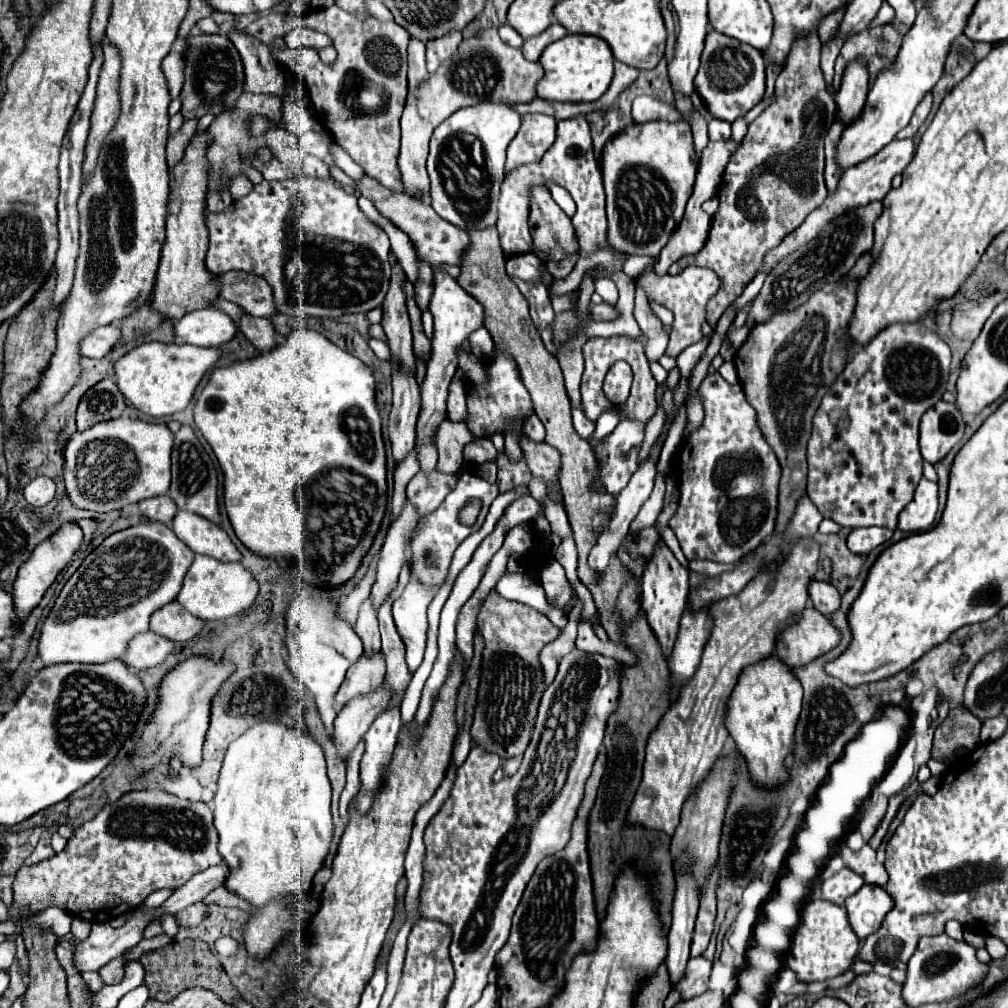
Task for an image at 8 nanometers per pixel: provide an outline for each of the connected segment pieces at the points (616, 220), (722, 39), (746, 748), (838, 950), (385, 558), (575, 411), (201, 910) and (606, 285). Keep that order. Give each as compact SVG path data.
M684 120L632 124L608 140L602 150L602 178L612 248L624 254L656 258L684 216L696 168L692 130Z
M710 30L706 36L706 48L702 52L702 66L694 80L698 94L702 96L708 112L726 122L734 122L754 108L764 96L764 58L762 52L732 40L716 30Z
M768 656L742 670L736 688L728 698L726 728L740 754L748 760L752 776L760 778L760 784L776 784L776 780L784 780L784 758L792 750L800 706L802 686L792 668L784 666L778 656Z
M812 900L802 910L802 922L792 938L792 948L786 954L786 966L796 972L802 982L822 982L846 972L858 948L860 940L848 922L846 908L828 900Z
M406 500L402 512L388 528L386 542L382 546L378 568L376 568L376 580L372 586L372 602L376 610L388 600L392 588L396 586L398 574L408 560L408 544L410 544L408 540L418 520L420 520L418 508L410 500Z
M578 404L578 406L574 406L572 408L572 420L574 420L574 430L578 432L578 436L580 438L584 438L594 450L598 448L598 446L602 446L604 444L604 438L600 438L600 440L596 440L594 438L594 430L596 430L596 422L592 422L588 416L586 416L586 412L584 412L584 406L582 404Z
M196 902L196 904L184 908L182 912L176 912L174 918L176 918L180 928L188 928L190 930L190 928L196 928L198 924L202 924L208 918L208 914L210 914L210 904Z
M600 278L600 280L596 280L596 282L594 282L594 292L596 292L596 294L600 294L600 296L602 296L602 300L604 300L604 302L608 302L608 304L614 304L614 300L616 300L614 282L612 282L612 280L608 280L608 278Z

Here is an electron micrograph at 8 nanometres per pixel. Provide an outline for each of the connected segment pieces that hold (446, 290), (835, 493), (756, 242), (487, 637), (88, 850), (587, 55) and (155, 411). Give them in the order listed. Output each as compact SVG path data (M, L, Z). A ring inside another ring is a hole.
M434 268L434 296L430 300L430 312L434 316L434 338L432 338L432 356L428 360L428 370L424 384L420 386L420 400L422 410L418 416L418 460L420 470L434 468L438 454L432 444L432 434L436 426L446 418L446 398L448 398L448 386L450 380L458 368L458 350L462 348L462 342L470 336L470 332L484 326L484 308L482 304L472 298L468 292L464 292L458 282L442 272L440 268Z
M892 324L892 326L884 328L884 332L880 332L872 340L872 344L868 344L868 348L860 348L860 352L854 352L850 356L844 372L840 374L840 380L836 380L836 384L830 388L828 396L824 396L824 400L814 416L814 430L812 430L812 438L808 442L808 498L816 504L816 508L820 510L820 514L824 518L834 520L836 524L840 524L844 528L862 528L862 526L882 526L882 528L890 528L890 530L896 528L900 510L908 504L908 500L912 500L916 484L922 478L922 456L918 450L920 416L942 398L942 394L946 392L948 374L950 374L950 348L934 332L926 330L924 324Z
M818 32L800 40L792 48L788 64L776 78L774 102L748 126L748 134L732 154L718 186L718 212L712 218L710 236L704 248L688 258L680 258L669 270L672 274L686 266L708 266L720 278L720 290L706 306L706 322L716 330L724 308L734 302L746 284L760 270L764 256L776 248L788 232L794 232L806 216L828 196L824 186L824 136L834 122L836 102L828 94L820 70Z
M496 590L480 604L476 616L476 630L482 636L482 666L480 666L480 686L478 686L478 704L474 708L474 722L470 736L474 746L480 746L486 752L498 754L502 760L524 754L530 744L530 734L534 718L538 714L544 684L544 670L540 664L540 650L556 640L562 630L554 626L538 610L502 598Z
M132 790L118 802L106 804L92 820L82 822L60 854L32 866L22 866L16 872L14 902L8 910L8 918L18 920L56 906L86 922L110 922L112 918L134 910L152 892L162 888L176 890L194 874L220 862L218 832L214 828L212 810L206 802L182 800L164 790Z
M568 34L562 40L556 40L540 56L544 68L544 80L536 86L538 96L544 100L558 102L594 102L610 86L614 78L614 56L606 40L598 36Z
M146 342L116 362L116 378L120 392L144 414L160 418L182 412L202 376L218 362L218 348L200 348L188 344L162 344L162 342Z

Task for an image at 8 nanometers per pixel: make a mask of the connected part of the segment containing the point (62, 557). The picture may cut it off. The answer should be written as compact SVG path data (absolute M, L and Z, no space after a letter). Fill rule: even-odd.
M66 522L62 524L48 540L44 540L42 544L36 546L36 550L32 552L32 556L20 566L18 570L18 578L14 582L14 606L16 606L16 612L18 612L18 618L20 620L26 620L30 610L34 606L38 606L38 602L42 600L44 592L50 588L50 584L56 580L58 572L72 560L72 556L78 552L80 544L84 540L84 534L82 534L82 528L74 522Z

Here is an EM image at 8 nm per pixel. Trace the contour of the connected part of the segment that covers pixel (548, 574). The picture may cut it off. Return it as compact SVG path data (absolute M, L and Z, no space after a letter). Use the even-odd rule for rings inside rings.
M548 560L548 564L540 572L540 584L546 590L546 598L550 604L554 604L562 612L570 608L574 590L564 574L564 568L556 560Z

